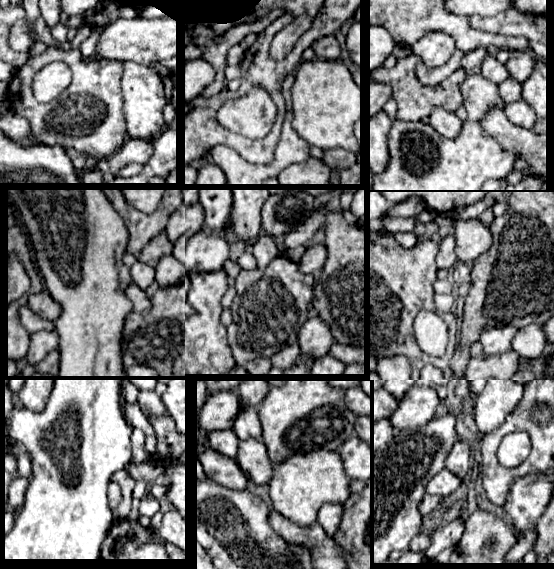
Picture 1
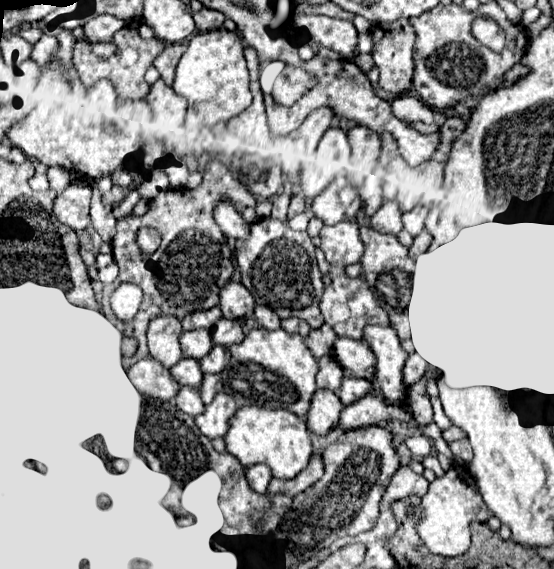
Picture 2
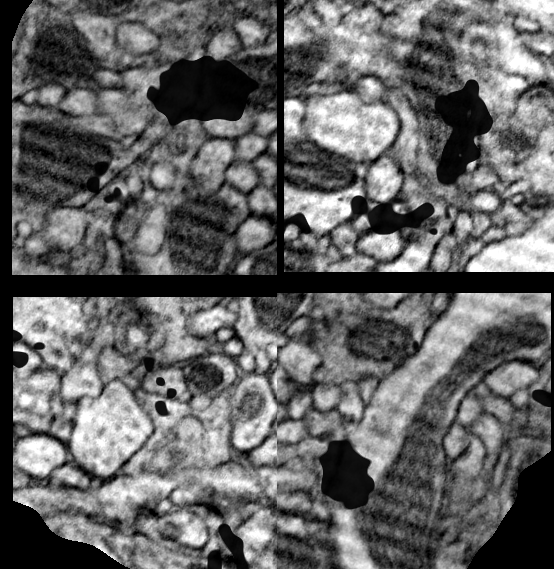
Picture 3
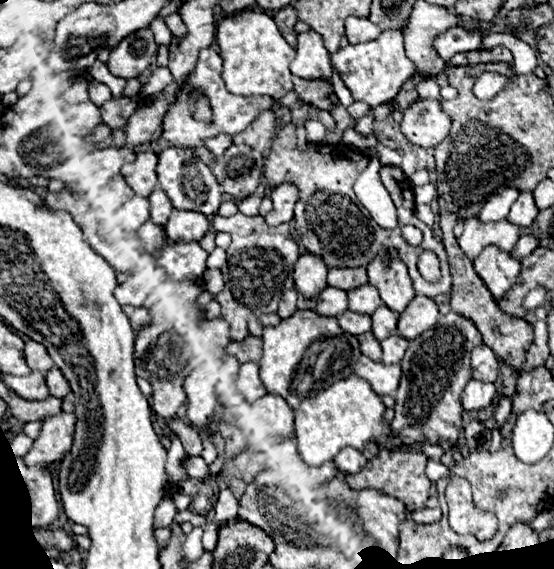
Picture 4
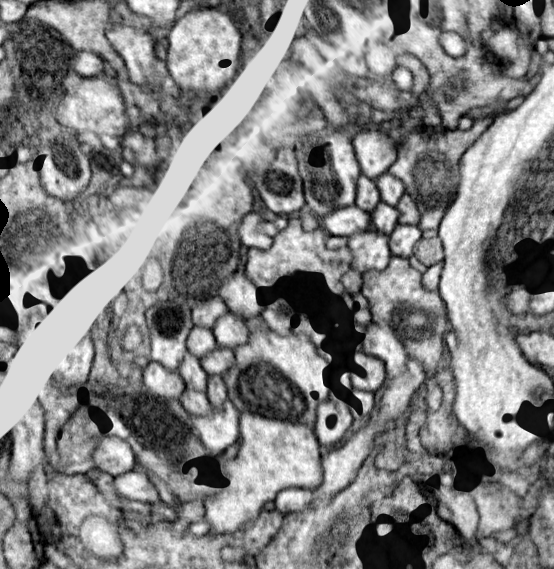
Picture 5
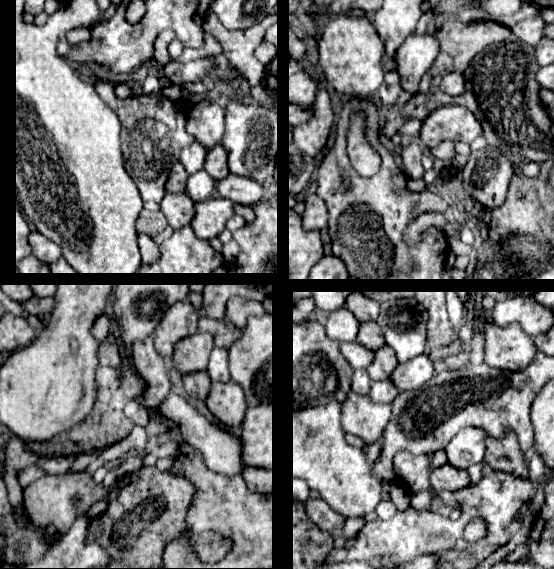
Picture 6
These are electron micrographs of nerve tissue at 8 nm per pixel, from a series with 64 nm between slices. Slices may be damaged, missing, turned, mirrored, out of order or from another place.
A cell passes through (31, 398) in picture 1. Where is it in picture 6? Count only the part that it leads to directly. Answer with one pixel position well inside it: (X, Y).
(12, 333)

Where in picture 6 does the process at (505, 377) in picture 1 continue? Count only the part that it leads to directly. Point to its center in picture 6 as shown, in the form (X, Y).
(535, 320)

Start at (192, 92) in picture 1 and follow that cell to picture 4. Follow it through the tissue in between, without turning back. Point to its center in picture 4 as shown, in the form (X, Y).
(132, 58)

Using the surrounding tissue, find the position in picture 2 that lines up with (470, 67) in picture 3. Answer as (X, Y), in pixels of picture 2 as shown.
(337, 552)

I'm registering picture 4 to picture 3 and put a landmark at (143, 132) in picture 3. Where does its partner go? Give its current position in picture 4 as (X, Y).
(457, 247)

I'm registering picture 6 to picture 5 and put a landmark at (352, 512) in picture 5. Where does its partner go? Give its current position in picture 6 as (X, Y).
(203, 497)

